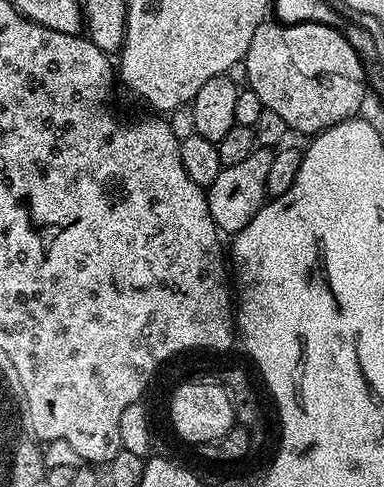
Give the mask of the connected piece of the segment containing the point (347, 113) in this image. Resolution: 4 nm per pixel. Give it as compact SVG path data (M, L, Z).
M267 19L254 31L250 47L242 62L242 70L248 76L247 88L262 99L265 109L274 111L285 120L289 130L315 135L338 123L355 118L360 112L362 97L366 92L364 64L350 47L348 40L336 29L318 23L285 25L275 19Z

